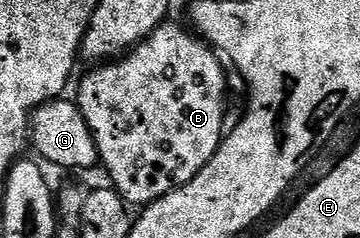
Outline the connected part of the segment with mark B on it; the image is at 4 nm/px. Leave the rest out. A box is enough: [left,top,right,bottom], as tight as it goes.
[77,23,227,207]

